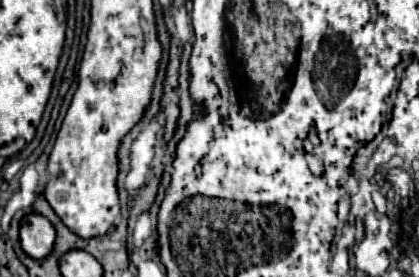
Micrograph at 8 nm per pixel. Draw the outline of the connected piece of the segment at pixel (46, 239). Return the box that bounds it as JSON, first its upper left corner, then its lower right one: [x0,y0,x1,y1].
[21,215,55,259]

